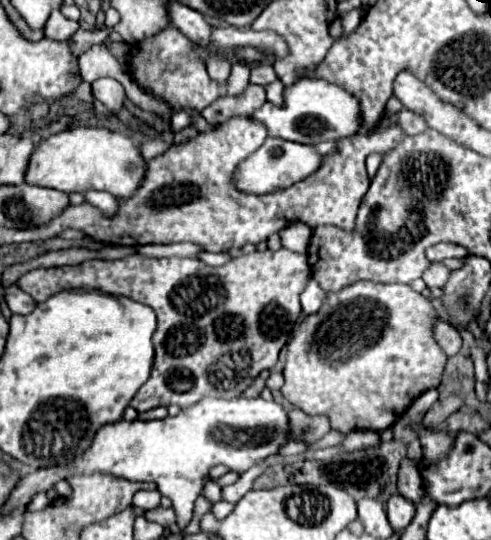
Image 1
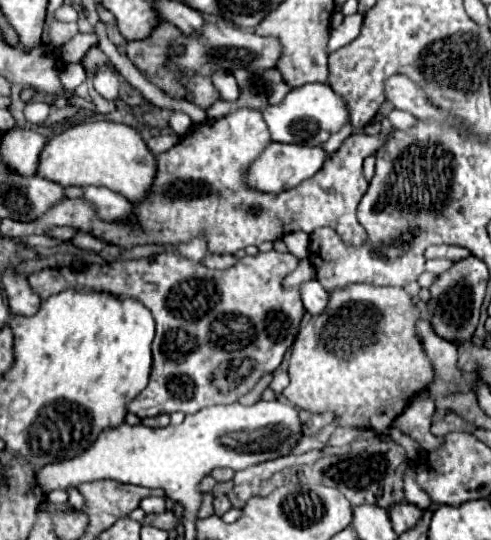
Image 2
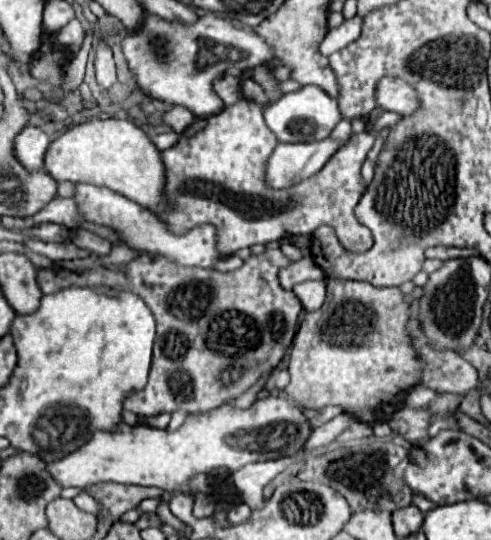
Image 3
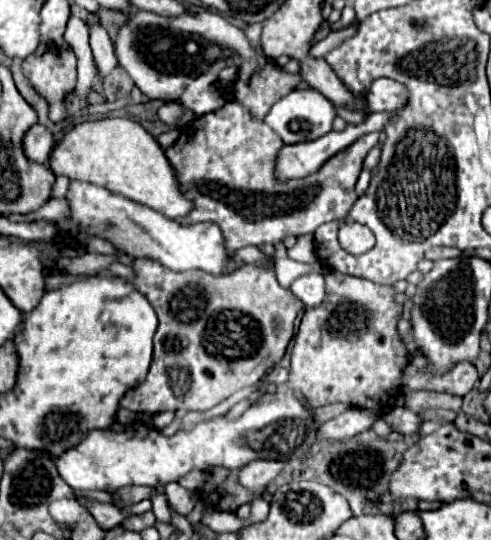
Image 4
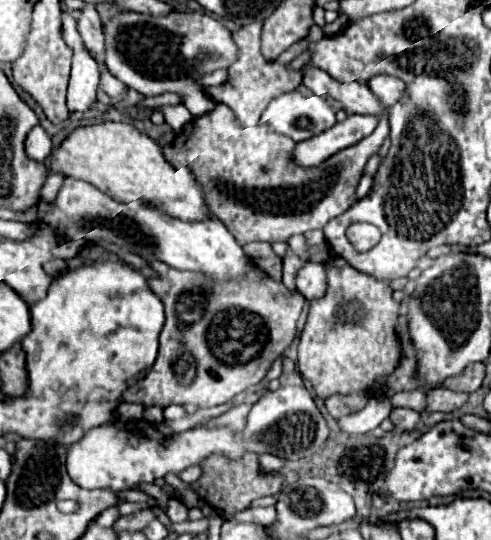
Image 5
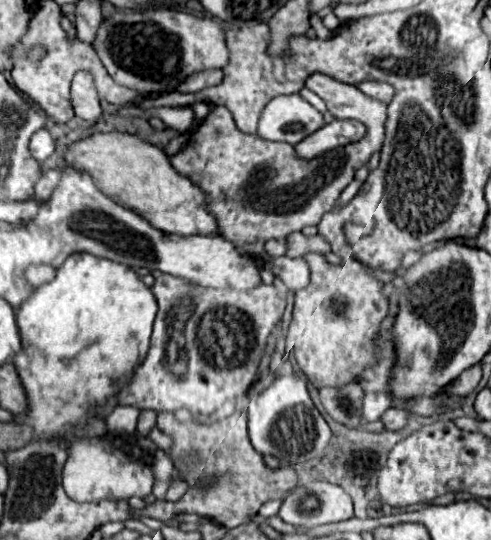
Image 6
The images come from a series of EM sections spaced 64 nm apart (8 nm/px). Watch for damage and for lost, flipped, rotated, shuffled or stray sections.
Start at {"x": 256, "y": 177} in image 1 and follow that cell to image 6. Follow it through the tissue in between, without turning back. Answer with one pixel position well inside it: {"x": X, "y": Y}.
{"x": 342, "y": 131}

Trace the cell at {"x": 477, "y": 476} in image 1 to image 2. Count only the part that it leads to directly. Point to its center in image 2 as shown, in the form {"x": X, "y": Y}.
{"x": 462, "y": 470}

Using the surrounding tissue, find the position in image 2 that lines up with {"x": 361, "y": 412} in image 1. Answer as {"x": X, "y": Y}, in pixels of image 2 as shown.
{"x": 362, "y": 415}

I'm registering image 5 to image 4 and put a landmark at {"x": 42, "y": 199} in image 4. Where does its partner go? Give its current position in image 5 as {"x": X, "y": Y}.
{"x": 37, "y": 202}

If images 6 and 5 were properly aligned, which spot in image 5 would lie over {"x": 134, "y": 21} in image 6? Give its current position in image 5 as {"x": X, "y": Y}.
{"x": 133, "y": 18}

